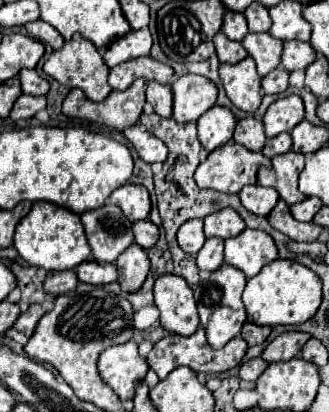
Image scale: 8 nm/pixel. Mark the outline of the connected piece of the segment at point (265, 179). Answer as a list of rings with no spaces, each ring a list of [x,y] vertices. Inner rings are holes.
[[[285,152],[281,156],[275,156],[271,162],[273,168],[261,166],[257,174],[257,182],[261,186],[275,188],[289,206],[305,200],[305,194],[301,194],[297,188],[299,172],[305,166],[305,156],[301,152]]]

